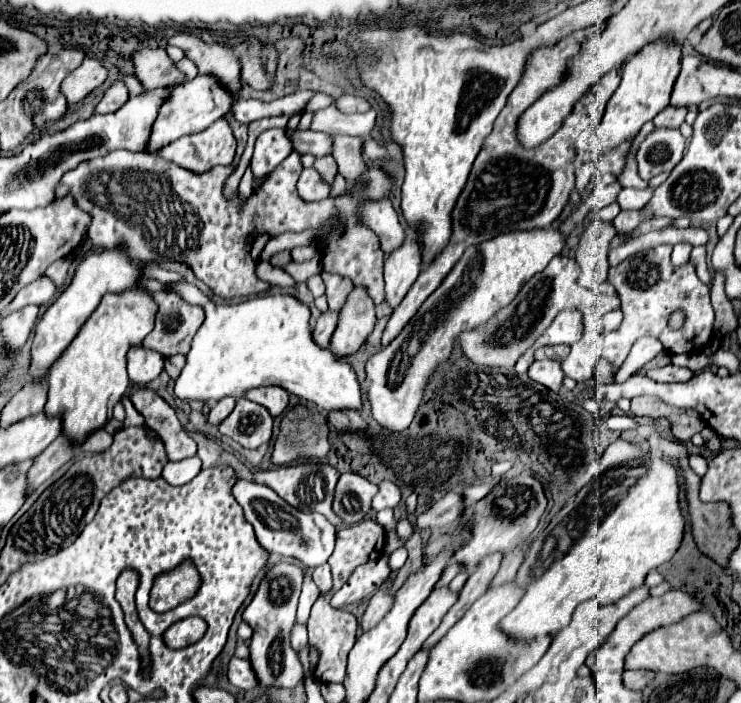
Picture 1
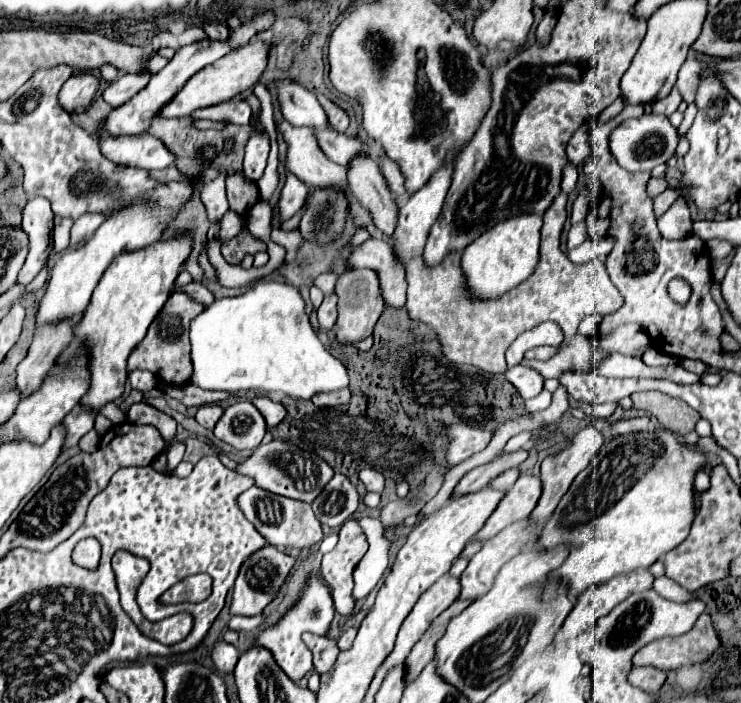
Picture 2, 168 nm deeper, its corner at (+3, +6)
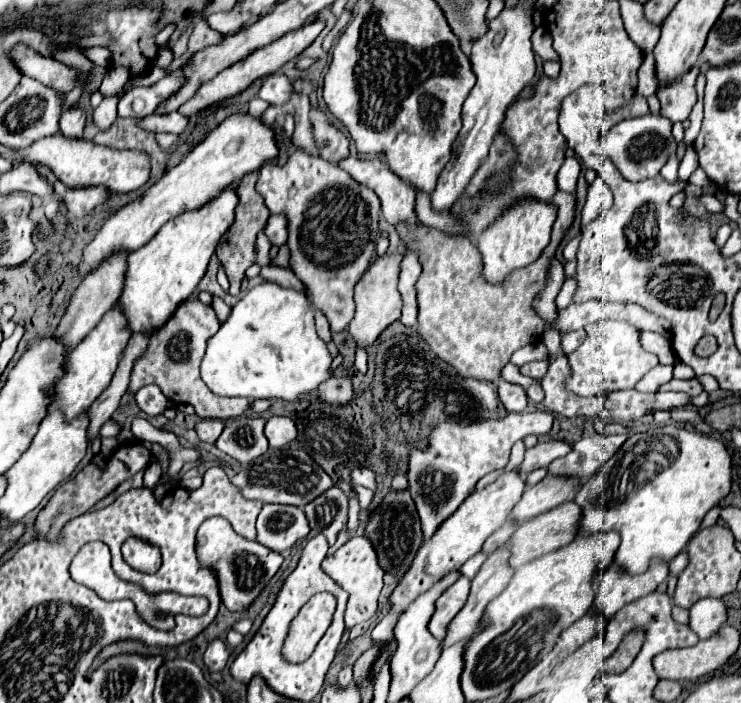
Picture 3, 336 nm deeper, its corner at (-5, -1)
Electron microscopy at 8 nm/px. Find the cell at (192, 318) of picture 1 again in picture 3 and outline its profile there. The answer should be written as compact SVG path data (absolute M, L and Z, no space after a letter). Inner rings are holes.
M184 300L180 308L172 314L172 318L152 336L148 342L148 352L136 360L136 368L132 368L130 388L128 392L136 394L138 388L146 384L156 384L162 388L164 396L178 404L192 404L200 418L218 418L228 420L244 414L250 408L248 398L222 398L216 396L200 378L200 360L206 350L208 336L216 334L220 328L220 320L212 306L202 304L200 300Z

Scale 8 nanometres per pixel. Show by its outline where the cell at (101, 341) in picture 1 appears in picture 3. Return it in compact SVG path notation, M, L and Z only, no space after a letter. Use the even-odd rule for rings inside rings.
M232 184L200 210L184 212L168 220L168 224L164 224L164 228L146 246L128 254L126 280L116 304L124 312L130 332L136 332L136 328L164 326L178 304L196 292L218 240L234 222L234 208L236 192Z

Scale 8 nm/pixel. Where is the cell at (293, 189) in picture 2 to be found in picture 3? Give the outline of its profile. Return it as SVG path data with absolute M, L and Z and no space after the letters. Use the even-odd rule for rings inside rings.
M272 214L268 218L266 236L276 246L282 246L288 240L288 224L286 224L286 216L284 214Z

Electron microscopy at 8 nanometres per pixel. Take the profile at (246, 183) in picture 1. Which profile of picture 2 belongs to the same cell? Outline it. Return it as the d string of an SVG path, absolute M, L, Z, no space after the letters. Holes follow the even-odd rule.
M229 209L221 220L219 240L224 242L235 237L242 230L243 226L244 220L242 217L235 211Z

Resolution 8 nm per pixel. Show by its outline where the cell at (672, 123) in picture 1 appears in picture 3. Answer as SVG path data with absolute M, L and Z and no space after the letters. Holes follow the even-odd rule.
M698 64L686 76L656 92L662 104L660 112L662 116L666 116L672 122L684 122L690 116L690 110L696 104L696 90L694 90L696 76L698 76Z

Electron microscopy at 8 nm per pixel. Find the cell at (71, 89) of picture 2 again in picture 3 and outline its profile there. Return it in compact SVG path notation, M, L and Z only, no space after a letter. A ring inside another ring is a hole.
M72 106L72 108L66 108L62 112L62 118L60 118L60 132L64 136L82 136L82 130L88 122L88 114L78 108L78 106Z

